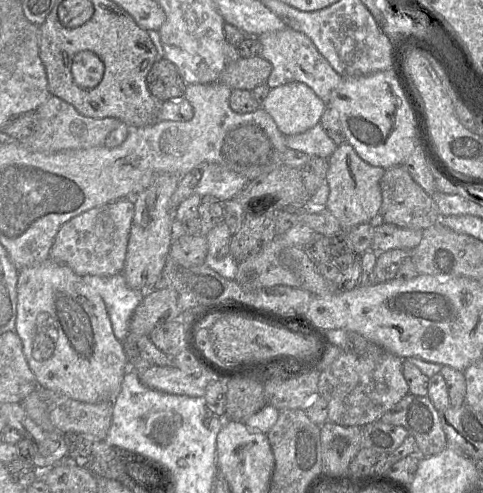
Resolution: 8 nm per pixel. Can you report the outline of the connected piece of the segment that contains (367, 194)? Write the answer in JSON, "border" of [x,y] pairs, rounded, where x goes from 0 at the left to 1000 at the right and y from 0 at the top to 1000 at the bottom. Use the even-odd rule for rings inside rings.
{"border":[[[718,288],[700,294],[677,327],[679,343],[673,369],[681,377],[681,396],[675,422],[700,446],[708,469],[720,469],[739,456],[762,452],[768,446],[778,446],[791,412],[787,365],[797,345],[789,339],[776,339],[752,327],[735,308],[731,298]]]}

